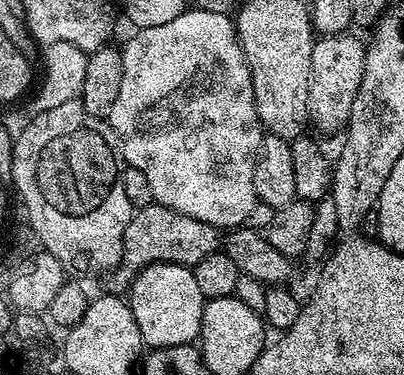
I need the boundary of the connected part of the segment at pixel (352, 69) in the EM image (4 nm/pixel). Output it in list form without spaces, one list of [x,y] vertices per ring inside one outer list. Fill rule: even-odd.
[[[353,32],[344,34],[326,34],[318,37],[311,52],[311,80],[309,81],[309,122],[317,130],[325,134],[333,134],[348,123],[351,104],[355,104],[355,96],[359,92],[359,84],[363,80],[366,43],[360,42]]]

